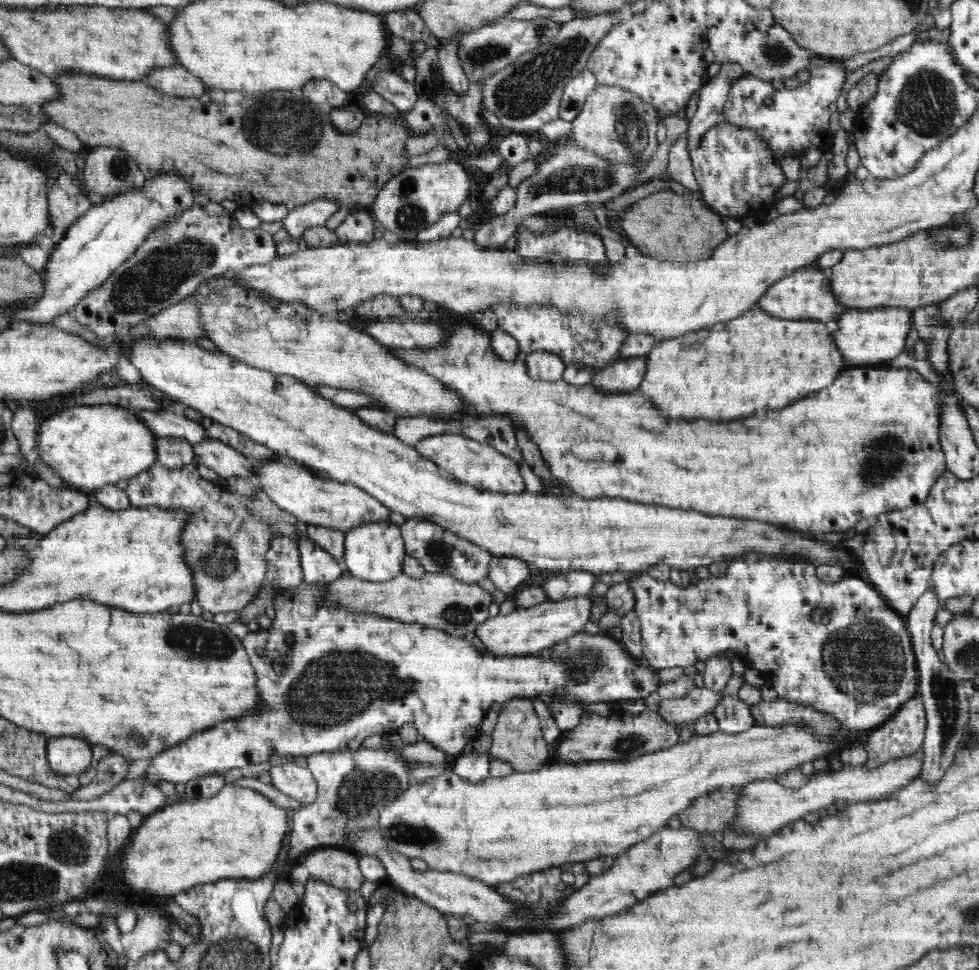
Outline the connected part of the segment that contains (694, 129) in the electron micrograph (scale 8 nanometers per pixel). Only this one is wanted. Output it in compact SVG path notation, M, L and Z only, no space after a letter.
M724 63L713 79L708 79L699 93L698 109L689 120L688 150L699 147L702 135L720 124L723 118L724 103L732 84L746 72L738 63Z

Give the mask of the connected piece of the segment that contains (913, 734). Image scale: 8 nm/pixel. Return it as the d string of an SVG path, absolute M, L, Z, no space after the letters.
M918 696L903 702L888 722L884 722L883 725L870 730L870 733L867 734L866 741L863 742L867 750L864 767L882 766L884 762L920 752L927 731L927 722L923 702Z

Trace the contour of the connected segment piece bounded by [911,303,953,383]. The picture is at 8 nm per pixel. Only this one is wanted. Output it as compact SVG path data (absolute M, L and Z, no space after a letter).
M938 303L921 306L912 311L912 322L918 336L927 342L927 359L932 368L942 374L944 381L953 383L948 374L948 336L953 328L940 323Z

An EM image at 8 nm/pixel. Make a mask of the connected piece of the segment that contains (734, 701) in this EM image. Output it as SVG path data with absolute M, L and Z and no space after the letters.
M724 693L713 714L719 723L719 731L728 734L744 732L757 724L750 705L736 694Z

